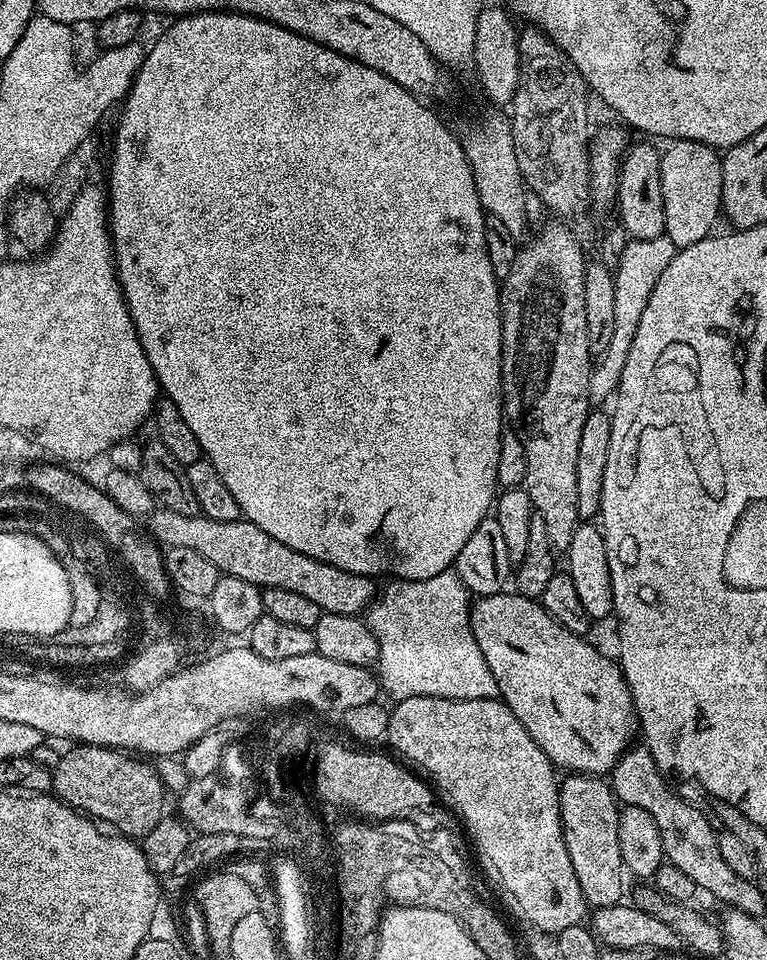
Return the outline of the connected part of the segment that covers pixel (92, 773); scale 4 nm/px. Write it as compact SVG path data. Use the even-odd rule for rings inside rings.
M77 743L69 752L65 751L61 755L58 766L54 769L52 773L52 787L54 789L55 795L59 799L63 800L65 804L69 804L71 808L76 809L77 812L83 812L85 816L89 818L95 818L97 821L105 822L104 820L109 820L110 823L116 824L115 831L117 833L123 834L129 838L143 838L143 836L150 830L154 830L154 826L159 820L165 815L166 809L164 809L164 796L166 797L166 789L164 784L159 778L159 774L156 772L155 767L151 763L148 764L147 759L137 758L135 755L129 754L124 750L117 750L115 748L104 748L100 744L82 744Z

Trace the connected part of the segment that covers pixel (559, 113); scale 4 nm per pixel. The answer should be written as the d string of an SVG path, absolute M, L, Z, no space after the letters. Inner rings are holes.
M525 27L519 33L520 69L518 70L518 88L510 105L512 124L510 131L514 142L514 155L518 157L520 179L553 212L557 221L568 226L577 226L588 216L588 204L592 200L592 169L588 166L590 155L590 135L588 136L588 100L590 89L582 74L558 50L555 42L540 29Z

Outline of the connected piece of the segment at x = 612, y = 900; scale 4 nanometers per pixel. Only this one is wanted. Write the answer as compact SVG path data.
M581 772L565 775L559 781L560 785L560 817L566 850L570 850L570 862L574 862L574 874L578 874L578 886L582 886L585 905L592 908L609 908L621 903L624 896L624 876L626 869L622 850L618 846L618 822L620 821L620 808L613 795L607 779L598 776L587 776Z

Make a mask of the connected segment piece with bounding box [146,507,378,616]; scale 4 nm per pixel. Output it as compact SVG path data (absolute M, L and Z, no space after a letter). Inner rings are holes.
M157 507L151 516L147 517L146 524L152 527L151 535L161 545L173 548L174 546L187 546L198 554L203 554L214 566L226 576L243 578L246 582L257 584L261 590L268 588L281 588L293 591L303 598L308 598L320 608L321 613L329 612L339 616L360 616L367 613L378 596L377 581L371 576L362 574L350 574L350 570L338 570L338 566L330 566L326 562L318 562L318 558L310 558L310 554L302 554L298 550L290 550L286 542L278 542L278 538L270 538L266 530L254 526L254 522L246 519L238 519L234 522L214 522L214 518L205 516L187 516L178 514L173 508Z

